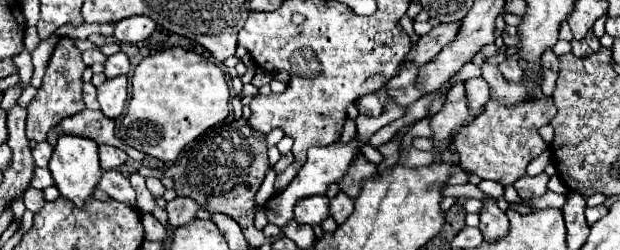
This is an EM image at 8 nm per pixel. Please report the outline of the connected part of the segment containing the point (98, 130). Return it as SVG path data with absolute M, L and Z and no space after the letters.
M83 109L73 117L65 117L61 123L57 123L49 135L47 135L47 143L55 145L57 139L61 135L81 135L81 137L89 137L95 139L99 145L115 145L123 149L127 155L134 160L142 161L145 154L128 145L125 145L121 139L115 137L115 121L105 117L101 111L91 111L91 109Z

